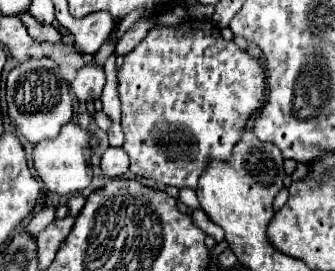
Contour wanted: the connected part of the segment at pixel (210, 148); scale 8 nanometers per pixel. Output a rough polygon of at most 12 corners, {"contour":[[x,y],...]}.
{"contour":[[212,20],[118,70],[130,172],[196,188],[266,100]]}

